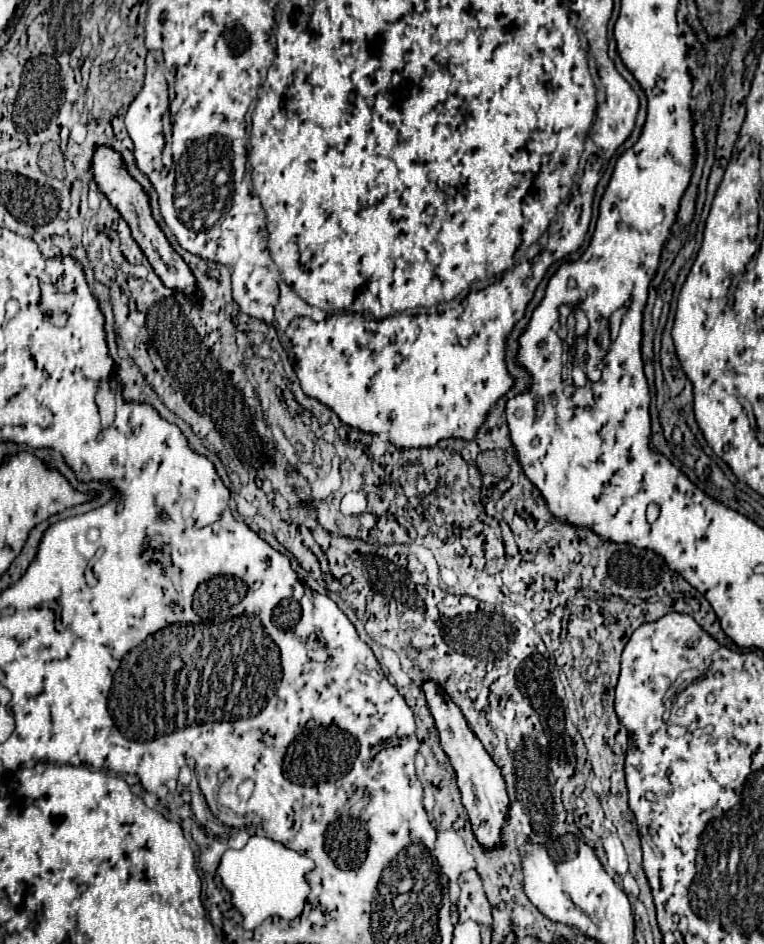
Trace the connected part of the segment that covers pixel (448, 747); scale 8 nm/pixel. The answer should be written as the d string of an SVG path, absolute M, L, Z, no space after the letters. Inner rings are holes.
M426 679L422 683L422 691L426 695L430 713L436 721L442 749L448 755L450 765L454 767L454 771L458 775L458 789L462 793L462 805L468 811L472 831L474 831L478 843L484 849L502 847L504 845L502 829L506 825L506 817L508 817L508 809L510 809L510 799L508 799L508 791L506 791L506 783L504 783L502 773L498 771L496 763L492 761L492 757L488 755L488 751L480 743L476 733L470 729L460 707L448 697L448 693L438 683L434 683L430 679Z

